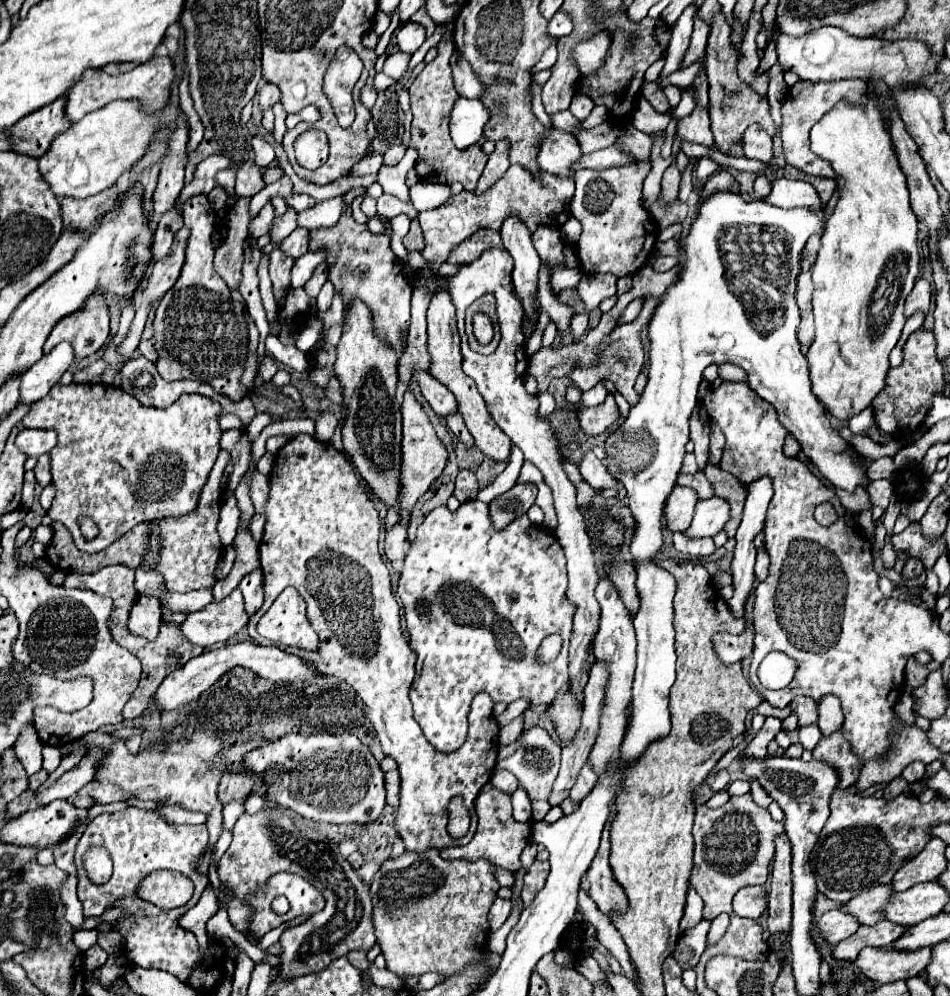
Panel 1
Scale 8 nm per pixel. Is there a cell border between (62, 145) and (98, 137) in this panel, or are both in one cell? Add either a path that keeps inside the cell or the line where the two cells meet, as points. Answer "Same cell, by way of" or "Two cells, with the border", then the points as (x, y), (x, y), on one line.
Same cell, by way of (80, 144)

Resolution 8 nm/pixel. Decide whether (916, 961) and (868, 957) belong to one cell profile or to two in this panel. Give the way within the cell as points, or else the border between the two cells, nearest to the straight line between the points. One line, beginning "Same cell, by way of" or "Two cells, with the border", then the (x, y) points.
Same cell, by way of (892, 956)

